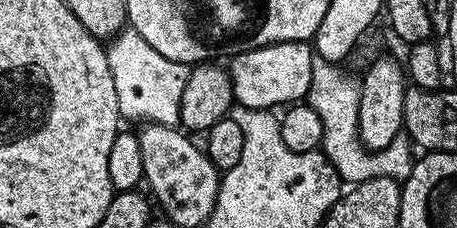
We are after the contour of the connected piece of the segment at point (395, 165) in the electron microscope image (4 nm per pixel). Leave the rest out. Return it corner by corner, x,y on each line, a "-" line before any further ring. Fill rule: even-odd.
319,56
313,60
313,74
306,97
307,105
313,108
323,125
321,152
334,166
341,180
348,184
357,184
376,176
388,176
399,182
405,181
411,172
414,156
411,156
411,145
407,139
398,137
388,148
369,151
358,139
359,118
359,83
339,72
335,63

